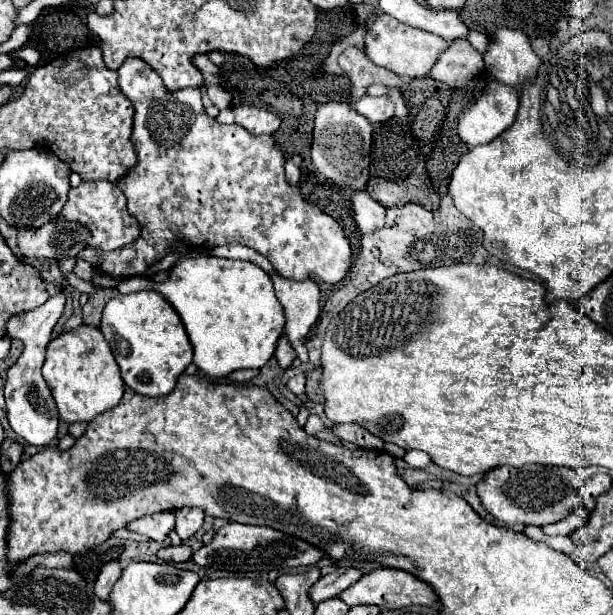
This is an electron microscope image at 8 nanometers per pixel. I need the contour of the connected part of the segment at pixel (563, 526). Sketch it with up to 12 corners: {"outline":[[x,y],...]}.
{"outline":[[581,505],[565,519],[545,525],[547,535],[571,535],[589,515]]}

